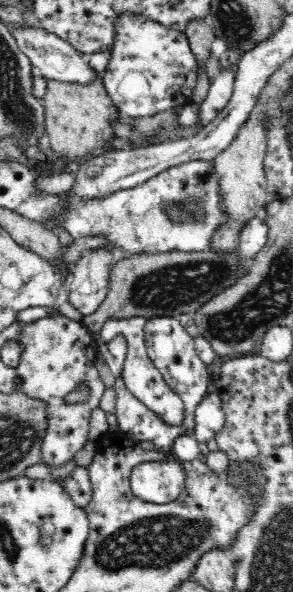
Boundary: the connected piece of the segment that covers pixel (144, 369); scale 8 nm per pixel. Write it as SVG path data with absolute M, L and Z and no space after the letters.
M133 316L132 318L111 318L107 320L100 331L101 340L111 342L116 336L124 336L127 339L127 352L122 370L122 379L126 387L131 391L145 406L156 412L167 424L179 426L184 418L184 404L179 395L171 391L165 379L161 376L153 361L147 355L145 348L145 328L148 319L143 316Z

